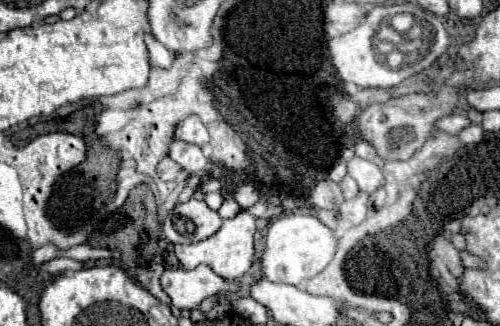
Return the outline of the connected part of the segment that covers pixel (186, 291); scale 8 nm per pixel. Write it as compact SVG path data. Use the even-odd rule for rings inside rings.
M206 264L194 270L184 270L182 266L166 268L160 276L160 284L178 310L194 310L206 298L242 290L240 282L218 276Z

